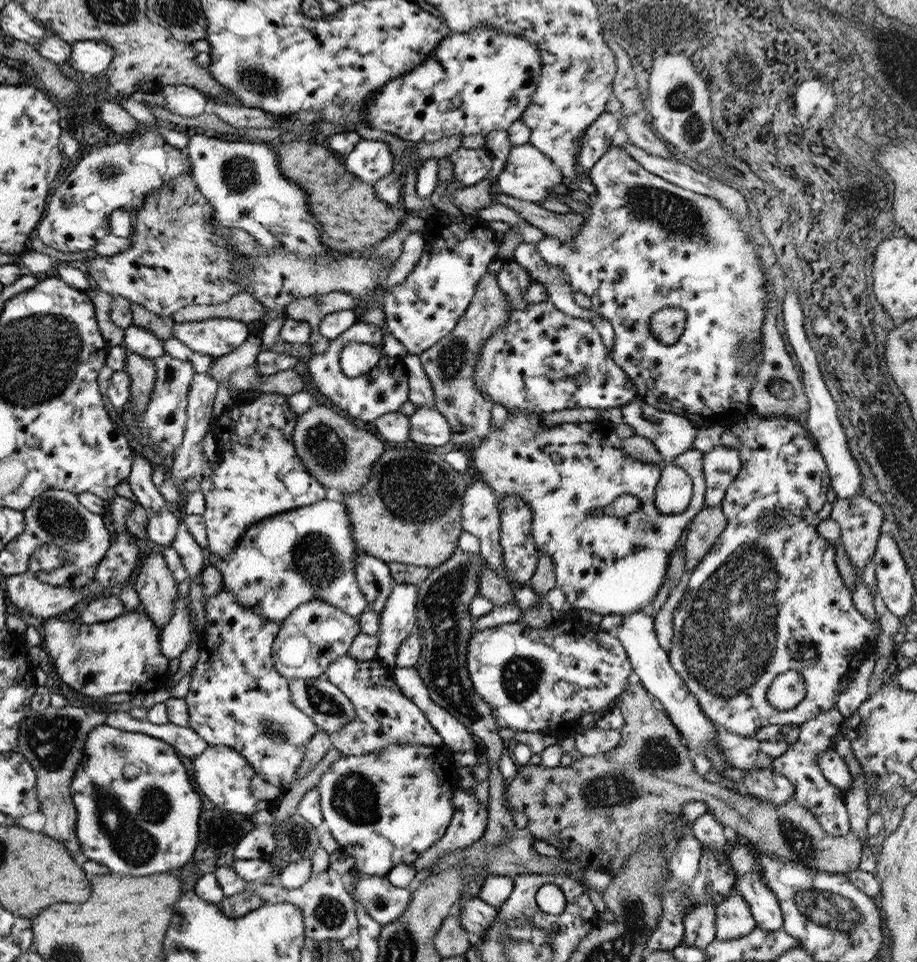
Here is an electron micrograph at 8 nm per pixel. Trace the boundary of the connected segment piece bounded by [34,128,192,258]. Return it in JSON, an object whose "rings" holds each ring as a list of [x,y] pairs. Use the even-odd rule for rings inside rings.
{"rings":[[[150,128],[115,144],[91,149],[63,178],[63,182],[48,194],[43,216],[38,220],[37,229],[34,230],[36,237],[45,246],[62,253],[64,258],[66,252],[87,252],[97,244],[97,240],[109,234],[108,217],[111,213],[115,210],[127,210],[134,214],[141,208],[145,196],[157,193],[166,183],[173,183],[191,169],[188,156],[171,146]]]}

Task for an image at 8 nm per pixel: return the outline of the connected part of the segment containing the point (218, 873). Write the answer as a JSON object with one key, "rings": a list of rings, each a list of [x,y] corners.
{"rings":[[[231,866],[217,867],[212,873],[225,897],[233,896],[233,894],[237,894],[241,890],[251,890],[251,892],[255,892],[259,896],[263,903],[277,904],[288,902],[295,905],[295,907],[299,907],[301,915],[303,915],[304,935],[311,939],[342,940],[351,934],[357,934],[358,922],[354,900],[344,888],[344,877],[329,868],[319,871],[315,875],[310,875],[307,882],[294,889],[287,889],[276,882],[265,884],[257,880],[243,880],[231,870]]]}

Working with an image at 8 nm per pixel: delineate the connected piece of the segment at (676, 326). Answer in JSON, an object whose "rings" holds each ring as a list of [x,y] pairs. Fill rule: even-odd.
{"rings":[[[663,307],[649,317],[649,330],[655,340],[669,346],[673,344],[685,326],[685,310],[679,307]]]}

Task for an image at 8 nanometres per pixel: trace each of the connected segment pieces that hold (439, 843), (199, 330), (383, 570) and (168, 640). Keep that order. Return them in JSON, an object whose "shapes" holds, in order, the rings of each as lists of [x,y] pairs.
{"shapes":[[[[463,790],[451,796],[451,806],[453,814],[443,836],[435,840],[417,860],[413,860],[416,874],[429,871],[433,861],[441,855],[459,847],[467,847],[482,837],[487,824],[486,806],[479,804],[472,792],[463,793]]],[[[229,318],[174,322],[173,338],[193,352],[218,357],[239,347],[248,337],[247,323]]],[[[359,552],[354,557],[355,581],[366,600],[366,609],[381,612],[388,593],[393,589],[393,579],[389,576],[387,562],[369,554]]],[[[175,595],[169,621],[160,630],[159,651],[168,659],[178,658],[183,654],[191,640],[192,622],[185,606],[187,606],[187,599]]]]}

